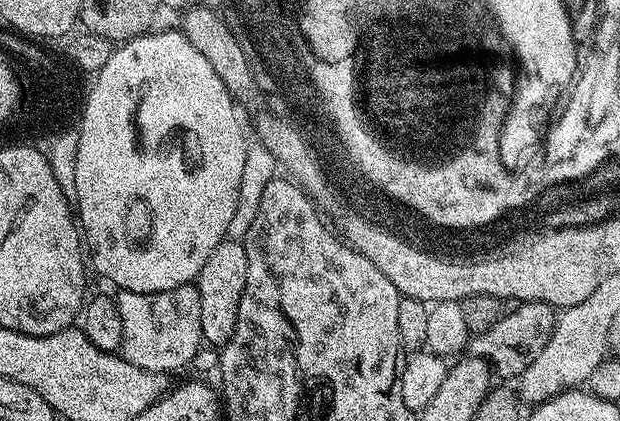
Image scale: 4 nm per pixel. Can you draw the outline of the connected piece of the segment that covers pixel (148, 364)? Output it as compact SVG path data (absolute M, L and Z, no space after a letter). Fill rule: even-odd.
M192 283L177 287L177 291L165 291L161 295L133 295L124 293L118 298L121 311L121 331L123 348L121 356L129 363L154 373L170 374L171 369L183 369L199 353L199 345L204 344L201 335L201 291Z

